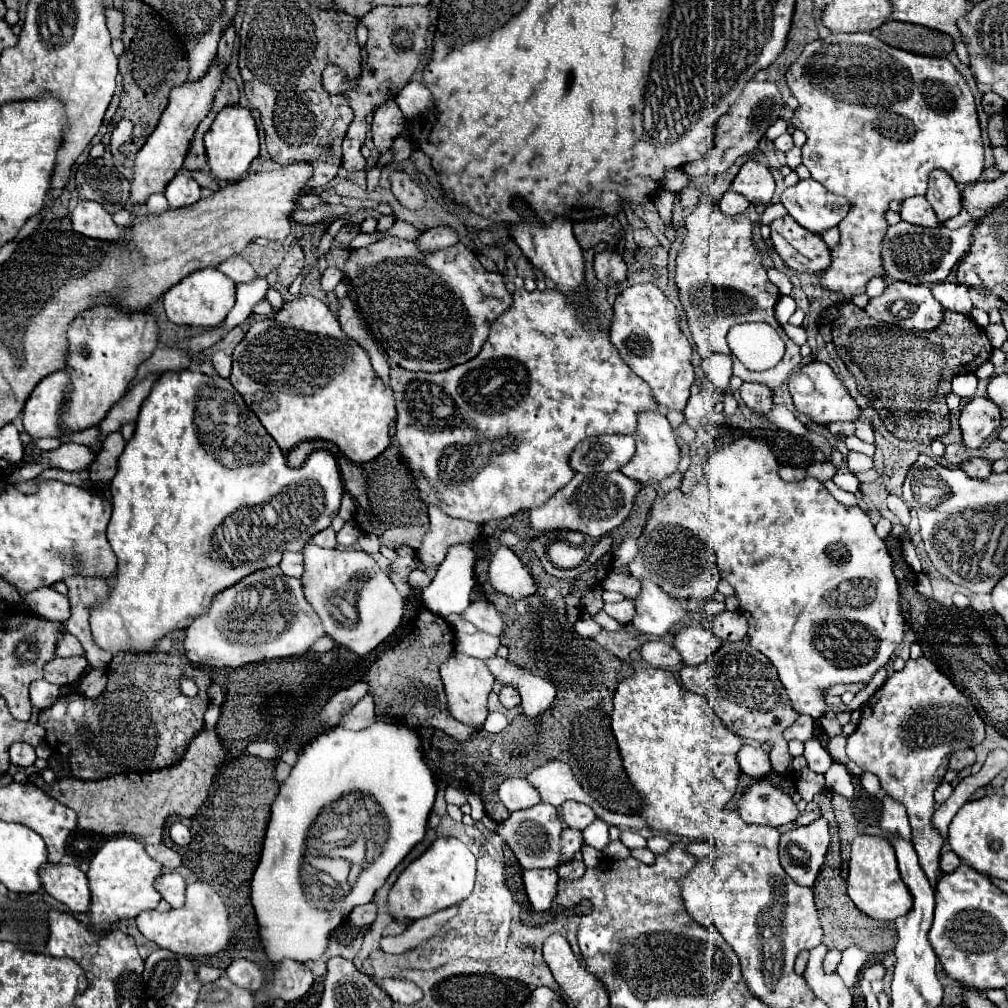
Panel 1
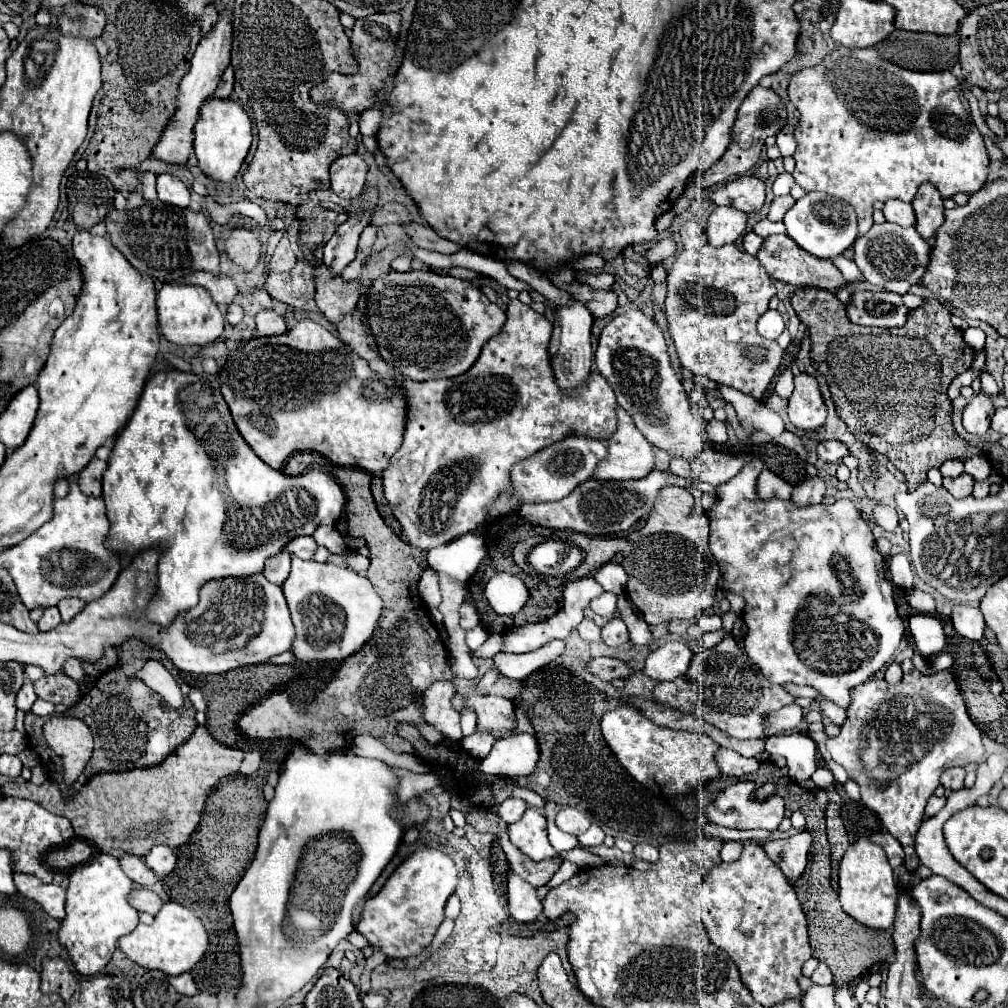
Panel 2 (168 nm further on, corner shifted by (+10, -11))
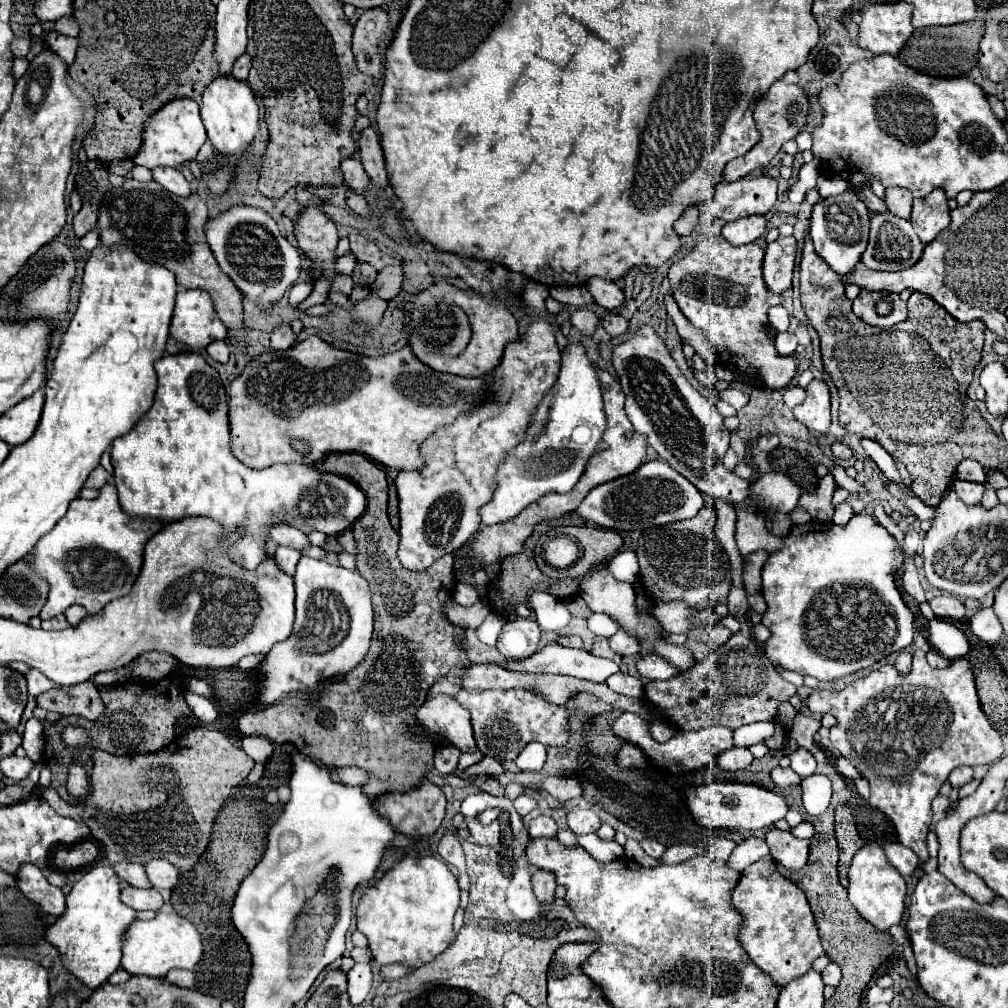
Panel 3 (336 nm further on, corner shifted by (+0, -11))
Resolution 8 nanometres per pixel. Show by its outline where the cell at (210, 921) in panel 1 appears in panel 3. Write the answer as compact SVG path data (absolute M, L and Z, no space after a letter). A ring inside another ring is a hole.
M159 911L151 921L135 921L125 935L123 945L123 959L121 967L131 975L149 975L149 977L163 977L171 969L195 969L195 965L203 957L203 941L197 927L177 915L177 913L163 913Z

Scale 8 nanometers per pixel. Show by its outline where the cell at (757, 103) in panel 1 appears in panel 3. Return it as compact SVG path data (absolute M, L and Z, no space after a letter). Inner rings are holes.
M775 81L769 91L755 103L755 111L753 111L753 119L755 119L755 125L761 133L761 139L759 143L749 151L745 153L743 157L737 157L733 161L727 163L725 171L723 171L723 181L737 181L741 177L745 177L747 173L755 171L755 169L761 169L761 167L767 167L771 163L771 159L779 153L781 145L789 139L793 139L803 127L805 127L805 117L807 117L807 111L809 111L809 103L807 103L807 95L803 93L803 89L799 85L787 85L783 81Z

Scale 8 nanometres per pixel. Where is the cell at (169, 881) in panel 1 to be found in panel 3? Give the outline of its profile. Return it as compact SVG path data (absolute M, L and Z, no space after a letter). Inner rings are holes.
M123 887L121 893L121 901L129 907L133 907L135 911L143 911L143 909L153 909L159 911L163 905L163 897L157 889L137 889L137 887Z

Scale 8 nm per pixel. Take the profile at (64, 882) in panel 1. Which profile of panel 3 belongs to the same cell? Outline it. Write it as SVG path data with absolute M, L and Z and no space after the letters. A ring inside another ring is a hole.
M27 863L19 869L17 873L17 885L23 891L25 897L29 897L33 903L41 905L43 911L51 913L51 915L63 915L67 903L65 903L65 895L59 887L51 885L39 867Z

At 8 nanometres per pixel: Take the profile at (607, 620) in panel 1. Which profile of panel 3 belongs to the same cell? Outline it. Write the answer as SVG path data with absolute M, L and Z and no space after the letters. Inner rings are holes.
M593 613L589 619L587 619L587 625L589 629L595 633L595 635L601 635L601 637L611 637L615 633L615 629L619 629L617 623L613 623L607 615L603 613Z

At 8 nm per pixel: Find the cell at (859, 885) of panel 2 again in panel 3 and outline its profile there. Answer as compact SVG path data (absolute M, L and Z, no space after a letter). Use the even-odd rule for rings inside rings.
M867 843L863 845L849 867L849 901L859 911L861 917L865 917L873 927L881 931L889 931L889 927L899 925L905 913L905 895L907 895L907 883L903 875L889 865L883 847L879 843Z

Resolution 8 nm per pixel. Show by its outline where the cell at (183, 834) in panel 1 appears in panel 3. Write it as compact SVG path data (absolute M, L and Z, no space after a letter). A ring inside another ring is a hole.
M153 859L145 865L147 869L147 877L151 881L153 887L157 889L171 889L175 887L177 879L179 879L179 871L173 863L169 863L167 859Z

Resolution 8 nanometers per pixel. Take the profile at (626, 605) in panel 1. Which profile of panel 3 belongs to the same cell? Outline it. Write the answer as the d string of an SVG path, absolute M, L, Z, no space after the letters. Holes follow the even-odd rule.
M619 629L611 639L611 649L619 655L635 655L641 651L641 645L639 645L639 639L633 637L631 633L627 633L625 629Z

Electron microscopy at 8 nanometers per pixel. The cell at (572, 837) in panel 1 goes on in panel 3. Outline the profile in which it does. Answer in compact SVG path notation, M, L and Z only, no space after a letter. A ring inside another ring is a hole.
M533 867L533 891L537 895L537 899L543 905L543 915L549 911L551 903L553 903L553 891L555 891L555 875L547 869L537 869Z

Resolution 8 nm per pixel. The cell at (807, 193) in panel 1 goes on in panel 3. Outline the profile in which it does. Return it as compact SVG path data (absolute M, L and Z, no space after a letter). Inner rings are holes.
M851 189L847 193L821 199L813 205L811 217L809 217L809 235L813 239L817 255L837 273L845 275L853 271L857 261L861 259L861 253L867 247L869 237L869 209L865 203L857 197L857 193Z

